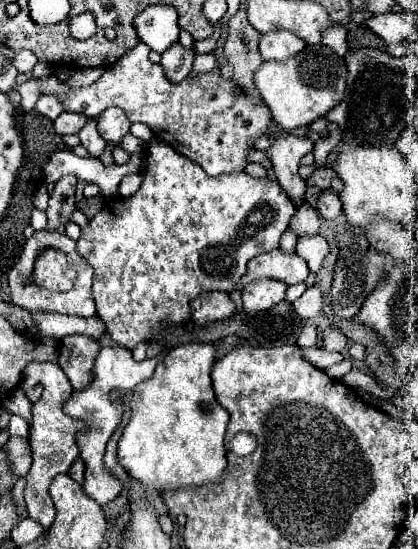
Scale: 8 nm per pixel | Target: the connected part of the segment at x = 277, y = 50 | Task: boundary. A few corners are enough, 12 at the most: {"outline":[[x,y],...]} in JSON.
{"outline":[[288,30],[262,34],[264,60],[288,60],[306,46]]}

